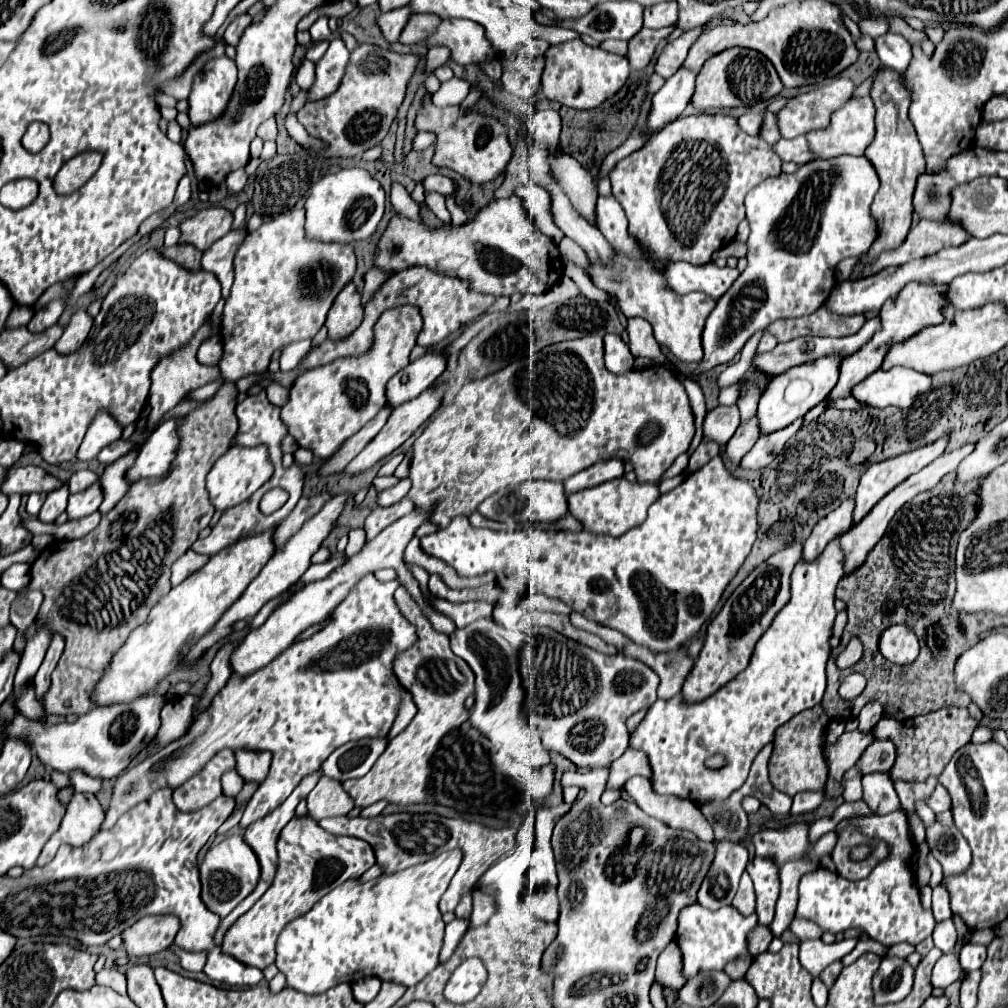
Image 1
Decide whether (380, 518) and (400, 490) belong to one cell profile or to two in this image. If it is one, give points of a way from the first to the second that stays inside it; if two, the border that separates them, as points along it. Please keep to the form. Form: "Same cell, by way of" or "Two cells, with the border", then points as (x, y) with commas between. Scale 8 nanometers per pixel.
Two cells, with the border (378, 506), (392, 506), (392, 504), (396, 504), (396, 502), (399, 502), (400, 500), (402, 500), (402, 498), (407, 497)

